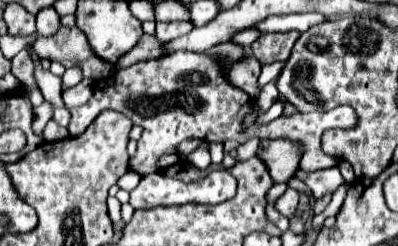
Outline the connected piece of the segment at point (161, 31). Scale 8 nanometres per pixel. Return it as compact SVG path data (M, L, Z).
M176 20L176 22L158 22L156 24L156 38L160 42L166 42L166 40L176 40L178 36L184 36L186 32L190 32L194 26L186 20Z

